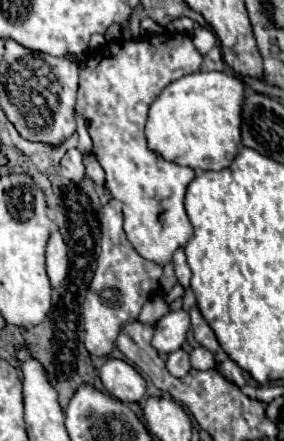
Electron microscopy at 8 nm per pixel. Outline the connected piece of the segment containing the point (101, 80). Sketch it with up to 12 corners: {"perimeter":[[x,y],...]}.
{"perimeter":[[190,35],[106,43],[78,63],[76,111],[158,265],[194,229],[196,171],[158,157],[158,93],[200,71]]}

